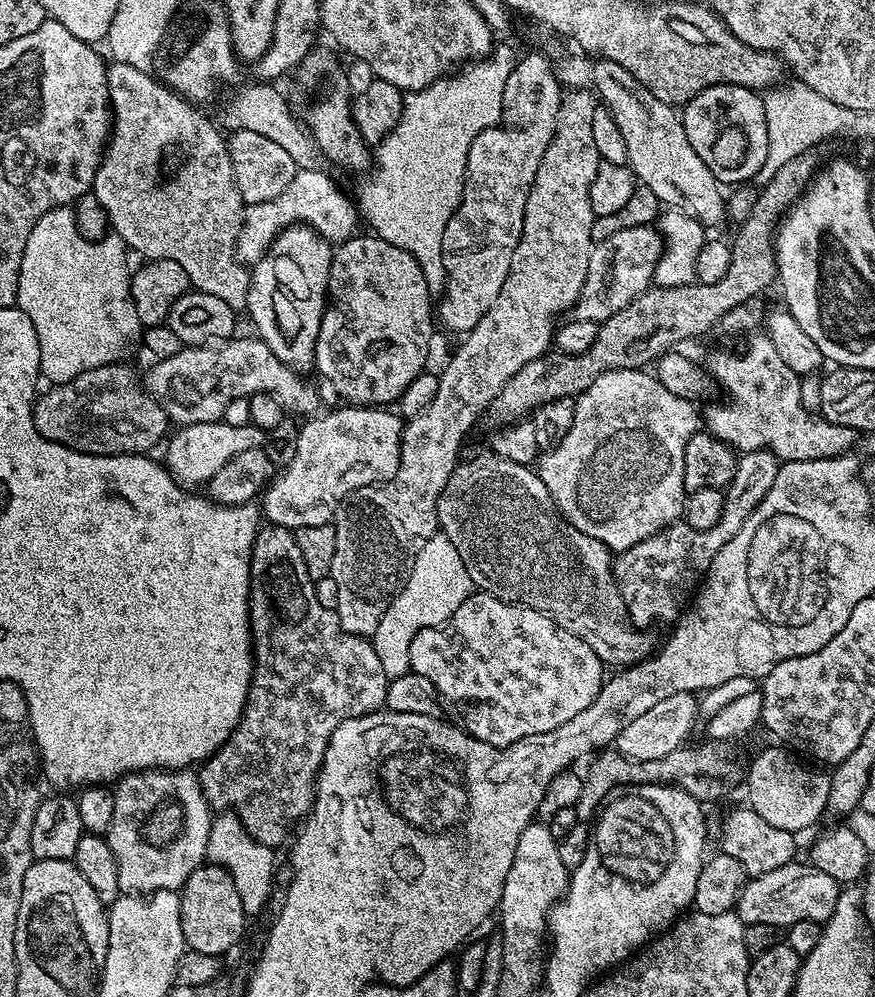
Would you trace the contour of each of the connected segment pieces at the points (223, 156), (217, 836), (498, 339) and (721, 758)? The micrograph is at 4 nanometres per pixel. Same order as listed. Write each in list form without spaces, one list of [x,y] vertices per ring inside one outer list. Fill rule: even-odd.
[[[115,62],[108,64],[108,96],[112,99],[114,119],[108,147],[104,149],[104,157],[100,159],[92,183],[91,195],[96,196],[106,210],[111,231],[133,253],[141,252],[148,260],[178,262],[178,266],[186,270],[188,283],[195,291],[212,294],[235,310],[243,309],[248,303],[248,287],[252,278],[249,269],[236,257],[236,243],[244,223],[246,205],[236,185],[225,133],[220,133],[196,109],[199,107],[193,101],[185,100],[167,83],[159,79],[156,81],[152,75],[151,71],[135,69],[134,66]],[[175,144],[181,144],[188,157],[169,184],[160,184],[160,163],[164,160],[164,151]]]
[[[226,812],[213,819],[208,835],[207,859],[222,866],[234,878],[242,906],[248,916],[260,913],[270,898],[272,879],[276,876],[276,855],[273,849],[267,848],[248,833],[248,827],[235,812]]]
[[[572,90],[561,99],[556,129],[550,138],[550,146],[546,146],[546,154],[542,154],[534,186],[530,186],[522,234],[514,250],[506,282],[502,282],[502,290],[498,290],[498,298],[494,298],[490,310],[482,314],[478,326],[474,326],[461,339],[464,341],[460,349],[449,358],[444,372],[439,373],[437,397],[420,414],[404,424],[398,474],[394,474],[394,478],[385,484],[371,484],[369,488],[359,488],[350,493],[336,509],[336,549],[331,578],[338,582],[339,599],[334,610],[345,632],[371,638],[378,630],[382,614],[386,614],[390,602],[408,581],[412,563],[418,558],[418,550],[426,546],[431,536],[437,535],[438,498],[461,459],[460,447],[464,444],[464,435],[475,426],[480,415],[481,419],[488,412],[490,402],[494,402],[502,386],[506,386],[506,382],[510,382],[510,378],[514,378],[514,374],[518,374],[526,362],[534,362],[534,358],[544,355],[553,347],[554,333],[558,328],[556,319],[563,312],[564,315],[571,313],[572,307],[580,300],[582,282],[586,282],[586,270],[590,266],[594,243],[590,186],[602,163],[598,146],[594,146],[594,114],[597,107],[597,97],[588,90]]]
[[[723,741],[704,742],[698,748],[680,747],[658,760],[631,760],[614,748],[597,753],[589,761],[591,764],[587,772],[584,772],[582,794],[575,805],[580,820],[591,821],[597,815],[602,803],[612,794],[610,792],[618,786],[624,788],[633,784],[674,784],[702,804],[716,801],[726,792],[728,784],[720,774],[731,762],[734,754],[729,750],[730,746]]]

